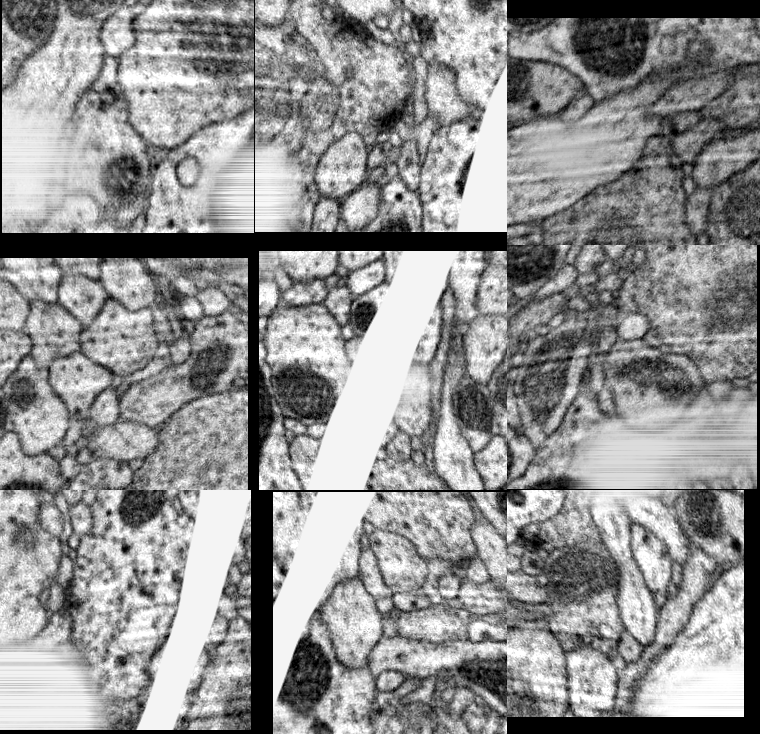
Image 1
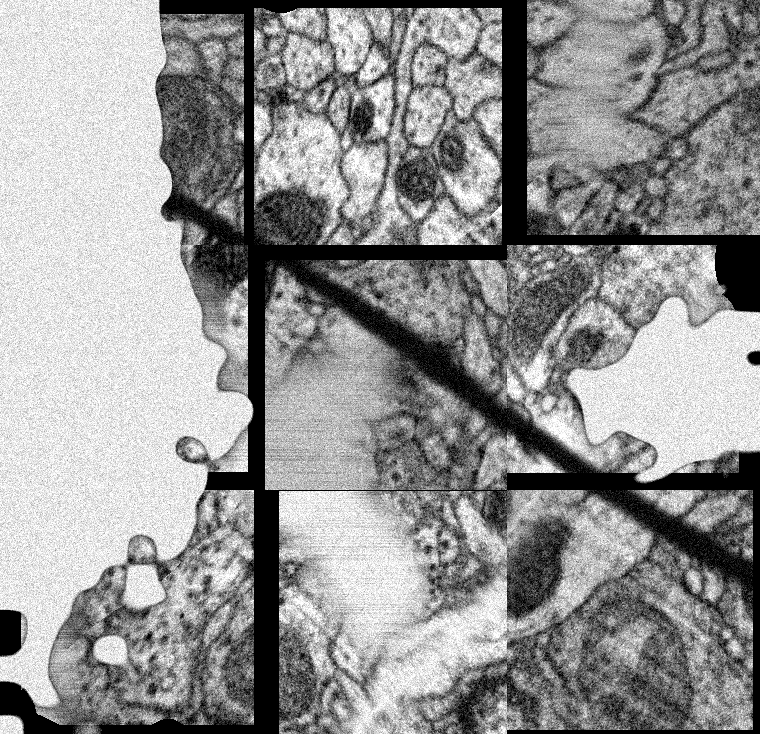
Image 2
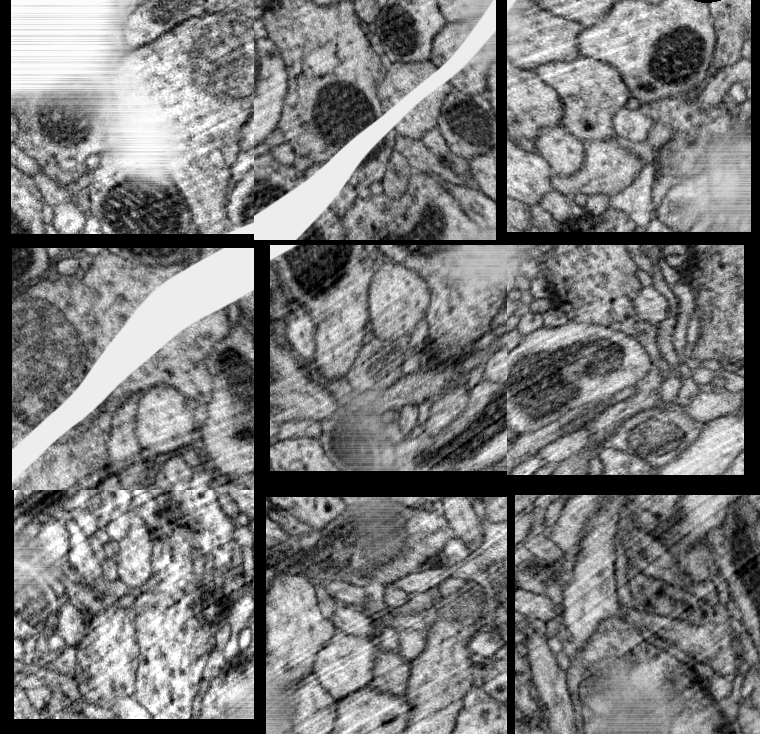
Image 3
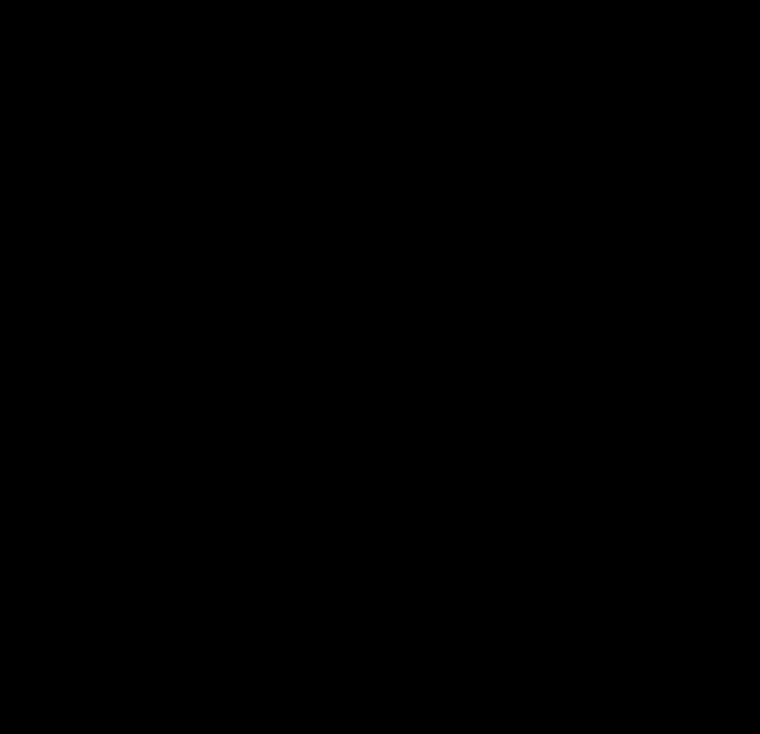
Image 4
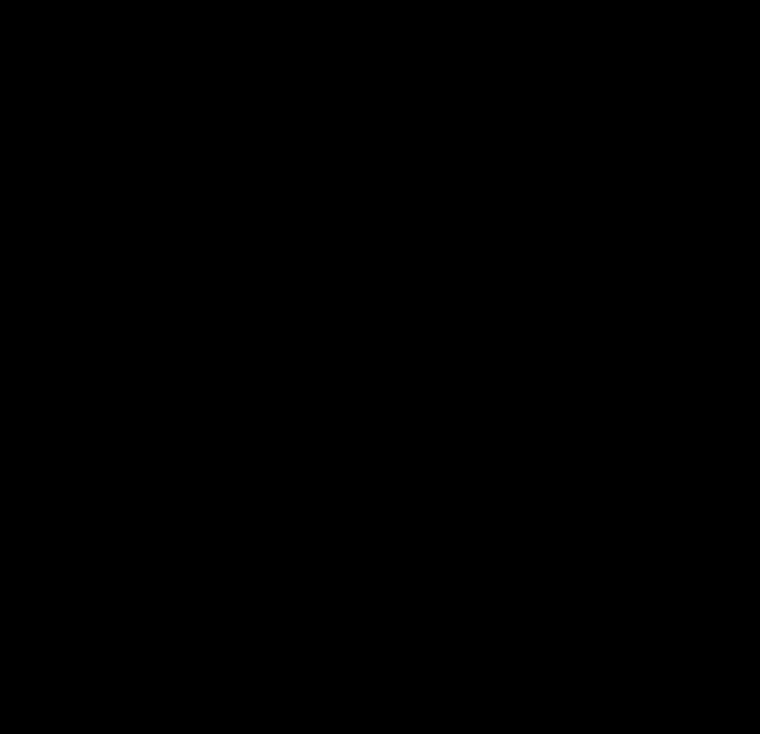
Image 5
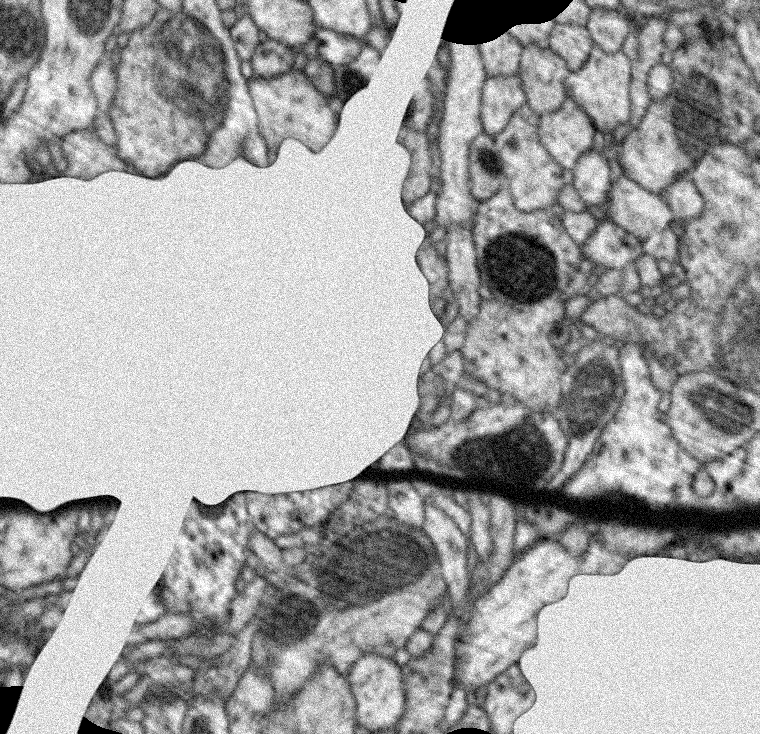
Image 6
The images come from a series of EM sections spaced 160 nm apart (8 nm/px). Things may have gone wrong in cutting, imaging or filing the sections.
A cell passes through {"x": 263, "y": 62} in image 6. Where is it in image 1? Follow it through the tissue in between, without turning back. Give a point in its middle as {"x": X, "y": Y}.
{"x": 311, "y": 292}

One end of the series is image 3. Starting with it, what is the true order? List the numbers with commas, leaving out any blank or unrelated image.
3, 2, 1, 6

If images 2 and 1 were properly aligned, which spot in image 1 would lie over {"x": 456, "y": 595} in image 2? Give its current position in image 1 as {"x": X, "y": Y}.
{"x": 673, "y": 615}

